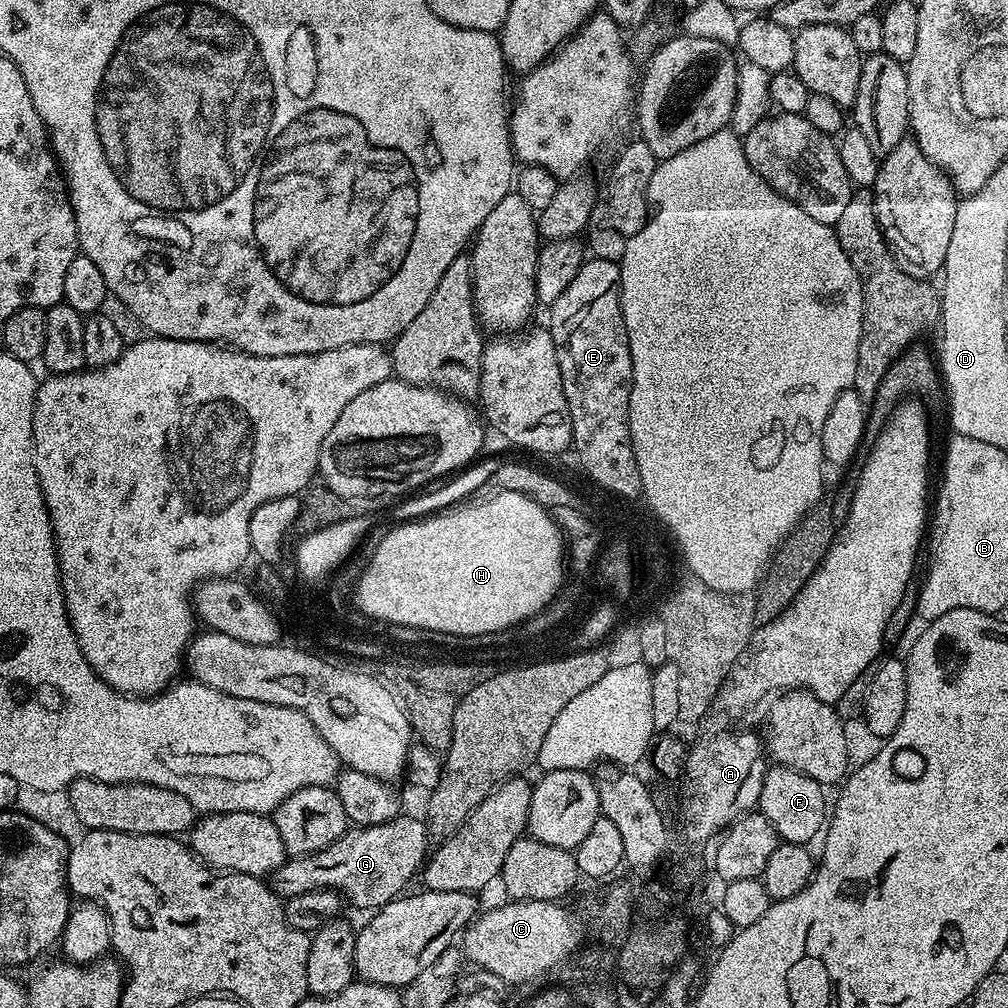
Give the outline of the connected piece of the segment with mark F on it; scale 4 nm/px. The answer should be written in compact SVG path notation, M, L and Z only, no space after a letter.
M769 767L764 773L762 794L758 811L768 819L770 826L786 844L811 845L811 840L821 835L826 824L826 804L824 808L825 785L793 768Z

